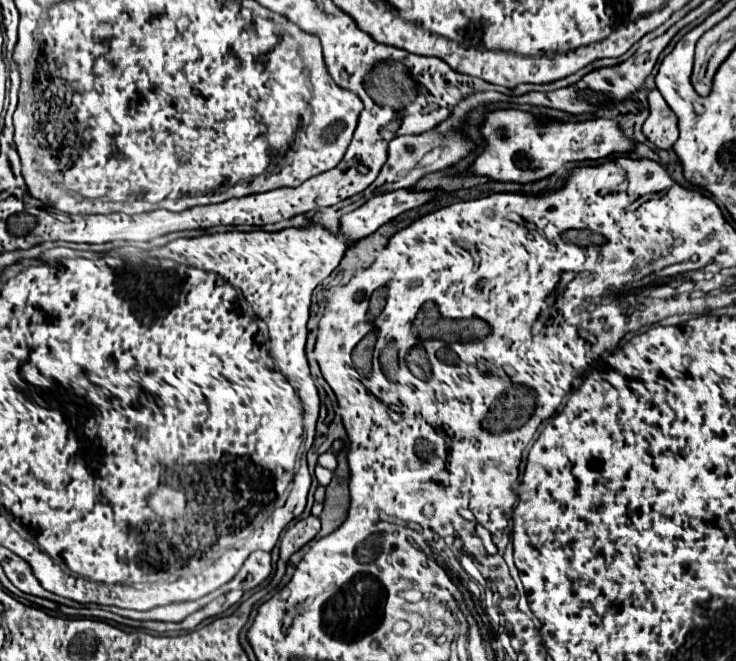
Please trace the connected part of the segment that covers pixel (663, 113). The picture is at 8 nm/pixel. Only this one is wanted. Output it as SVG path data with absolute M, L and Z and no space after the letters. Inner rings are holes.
M651 89L647 95L649 101L649 117L643 125L643 133L655 147L659 149L671 149L673 143L679 137L677 129L677 115L669 109L663 95L657 89Z

